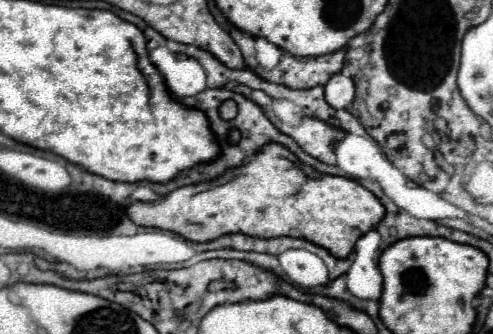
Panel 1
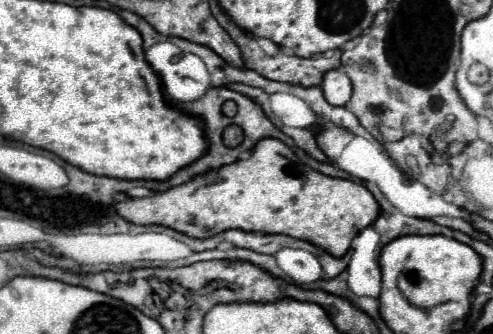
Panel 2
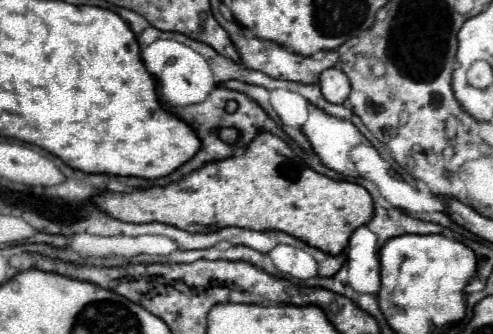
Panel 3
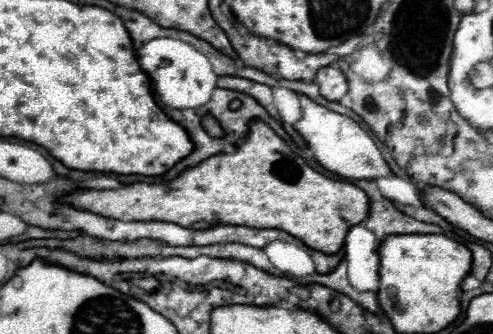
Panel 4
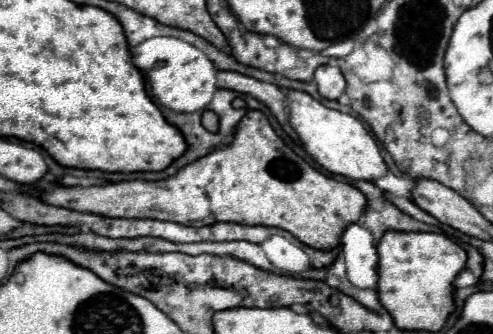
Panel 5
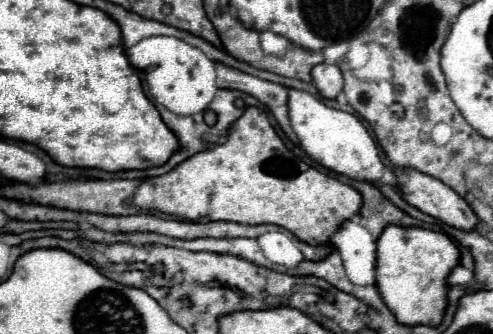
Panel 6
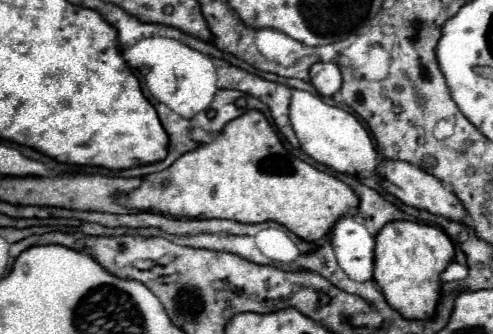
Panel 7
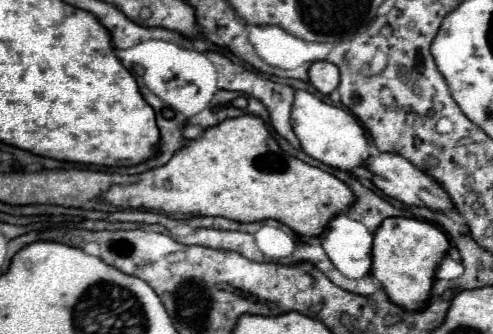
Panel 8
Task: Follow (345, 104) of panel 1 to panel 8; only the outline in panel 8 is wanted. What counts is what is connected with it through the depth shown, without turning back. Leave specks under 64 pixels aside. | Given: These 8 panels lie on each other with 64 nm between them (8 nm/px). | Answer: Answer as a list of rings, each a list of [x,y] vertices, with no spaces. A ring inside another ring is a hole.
[[[314,62],[308,70],[308,78],[310,78],[312,86],[322,94],[334,92],[340,82],[338,68],[332,62]]]

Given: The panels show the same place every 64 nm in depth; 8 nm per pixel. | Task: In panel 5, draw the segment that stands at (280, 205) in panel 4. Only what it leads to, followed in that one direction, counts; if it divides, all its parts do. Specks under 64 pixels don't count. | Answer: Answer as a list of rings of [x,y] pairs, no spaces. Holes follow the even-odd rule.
[[[260,110],[246,112],[236,126],[232,144],[216,148],[180,168],[174,176],[156,182],[150,200],[156,208],[180,218],[180,224],[212,218],[214,212],[218,212],[218,222],[278,226],[306,246],[318,250],[336,248],[344,228],[358,222],[366,208],[366,198],[358,188],[324,176],[296,156],[282,138],[276,136],[268,118]]]

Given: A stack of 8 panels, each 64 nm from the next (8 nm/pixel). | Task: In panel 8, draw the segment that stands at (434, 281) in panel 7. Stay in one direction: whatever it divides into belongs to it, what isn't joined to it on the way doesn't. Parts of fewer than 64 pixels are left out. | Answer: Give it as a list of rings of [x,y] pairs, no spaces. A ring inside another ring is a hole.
[[[388,218],[380,228],[374,232],[372,244],[372,270],[370,274],[382,284],[388,298],[404,306],[408,310],[418,310],[426,304],[432,284],[434,284],[434,270],[448,252],[448,238],[446,234],[426,220],[418,218]]]

